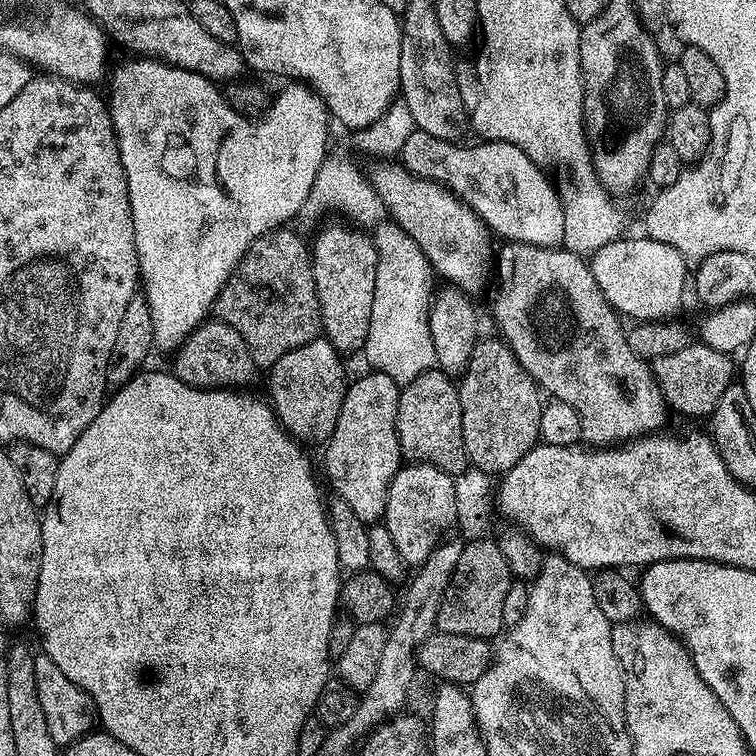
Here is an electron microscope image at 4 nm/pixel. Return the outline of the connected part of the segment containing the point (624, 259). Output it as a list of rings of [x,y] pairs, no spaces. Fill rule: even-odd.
[[[623,236],[597,249],[590,267],[613,309],[631,321],[648,323],[675,317],[684,296],[687,259],[680,251],[647,236]]]

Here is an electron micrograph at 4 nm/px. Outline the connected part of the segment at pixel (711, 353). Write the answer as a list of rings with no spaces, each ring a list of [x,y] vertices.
[[[701,342],[688,344],[686,350],[678,350],[678,354],[666,354],[666,358],[651,361],[650,367],[665,405],[684,416],[711,417],[718,398],[722,398],[722,390],[734,382],[733,357]]]

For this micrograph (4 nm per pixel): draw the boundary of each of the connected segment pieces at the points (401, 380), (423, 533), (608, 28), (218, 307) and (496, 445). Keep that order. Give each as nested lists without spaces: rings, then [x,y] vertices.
[[[395,222],[379,223],[374,228],[379,250],[378,274],[374,278],[374,306],[370,310],[370,330],[362,349],[369,369],[394,378],[401,386],[414,382],[418,374],[437,367],[428,311],[434,295],[432,264],[422,254],[418,242]]]
[[[408,462],[398,469],[386,494],[386,510],[382,522],[390,530],[394,546],[398,546],[398,554],[402,554],[405,565],[419,566],[453,527],[455,519],[453,477],[429,464]]]
[[[609,3],[604,12],[590,23],[583,25],[580,29],[580,65],[584,74],[584,121],[587,131],[590,133],[590,143],[592,146],[592,160],[596,163],[596,173],[600,175],[601,182],[605,188],[614,194],[626,192],[634,187],[639,180],[643,181],[648,175],[650,166],[650,154],[654,146],[660,144],[666,136],[666,125],[670,115],[670,109],[666,102],[666,97],[662,95],[662,74],[664,73],[665,61],[660,60],[660,52],[656,49],[654,41],[648,38],[649,33],[640,25],[640,20],[636,17],[636,10],[631,3],[616,4]]]
[[[281,226],[275,232],[258,237],[238,262],[232,277],[222,286],[214,305],[215,319],[238,330],[242,342],[246,342],[250,350],[250,358],[254,358],[260,370],[270,370],[274,362],[282,358],[282,354],[290,354],[290,350],[298,350],[298,346],[306,346],[306,342],[317,339],[322,332],[318,294],[312,273],[312,253],[306,240],[304,244],[303,238],[290,229]]]
[[[480,338],[474,346],[469,365],[459,377],[458,387],[462,402],[462,442],[466,446],[468,463],[478,471],[487,472],[492,478],[499,477],[514,467],[531,448],[540,440],[540,423],[545,401],[540,400],[542,389],[526,374],[526,370],[518,362],[518,358],[503,339],[486,340]]]

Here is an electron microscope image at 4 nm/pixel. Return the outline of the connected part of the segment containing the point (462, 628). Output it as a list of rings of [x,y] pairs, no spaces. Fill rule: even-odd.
[[[495,539],[467,541],[462,550],[462,558],[458,558],[458,566],[438,606],[435,631],[466,634],[483,640],[496,635],[499,637],[505,631],[502,622],[502,605],[506,598],[506,590],[510,590],[513,579],[506,557],[499,550]]]

